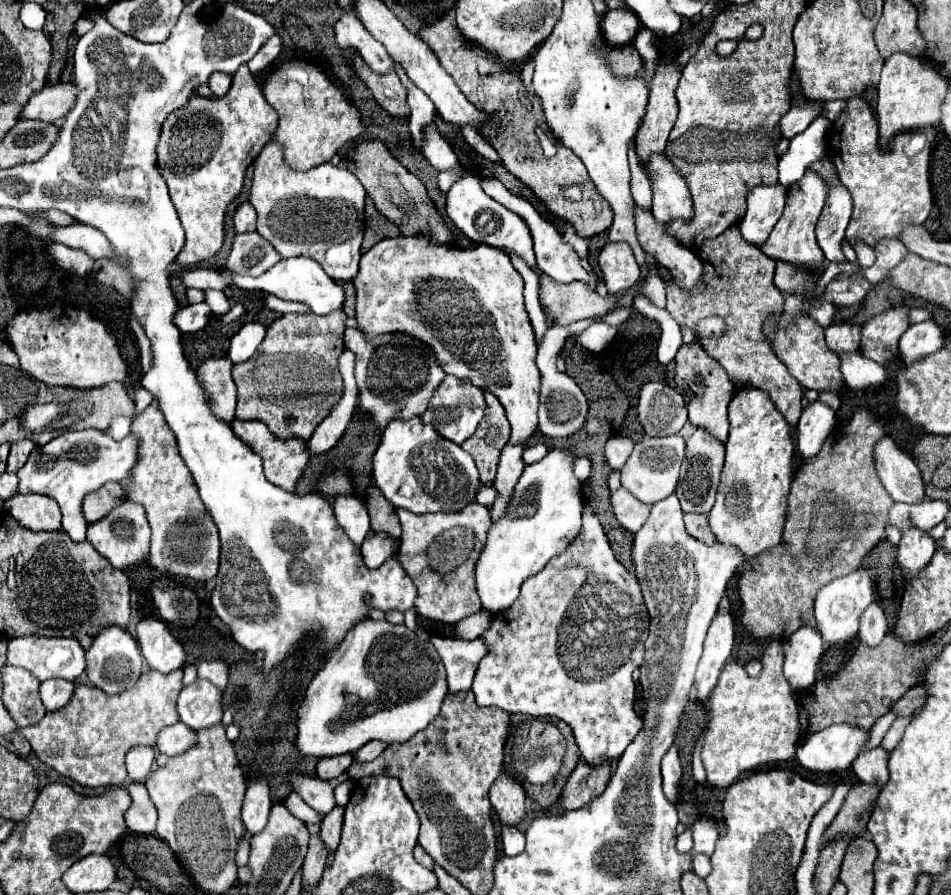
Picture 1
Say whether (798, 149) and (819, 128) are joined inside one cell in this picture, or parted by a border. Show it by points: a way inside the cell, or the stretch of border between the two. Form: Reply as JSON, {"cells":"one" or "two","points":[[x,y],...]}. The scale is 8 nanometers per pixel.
{"cells":"one","points":[[808,139]]}

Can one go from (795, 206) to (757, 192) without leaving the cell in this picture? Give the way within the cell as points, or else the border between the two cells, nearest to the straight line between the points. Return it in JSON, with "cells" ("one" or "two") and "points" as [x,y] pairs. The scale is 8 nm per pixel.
{"cells":"two","points":[[760,247],[766,242],[766,239],[768,239],[770,233],[772,233],[774,227],[778,224],[778,221],[782,218],[786,204],[787,188]]}

